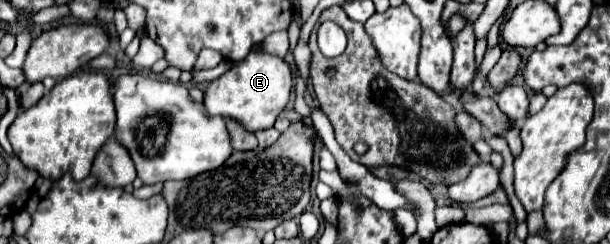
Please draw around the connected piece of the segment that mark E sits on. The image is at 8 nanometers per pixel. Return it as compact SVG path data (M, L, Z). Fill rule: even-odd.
M252 49L244 61L234 63L230 71L208 83L204 91L204 109L210 117L214 115L230 117L242 123L246 131L256 133L274 125L276 117L284 111L290 93L292 93L292 71L288 63L282 57L256 53Z

